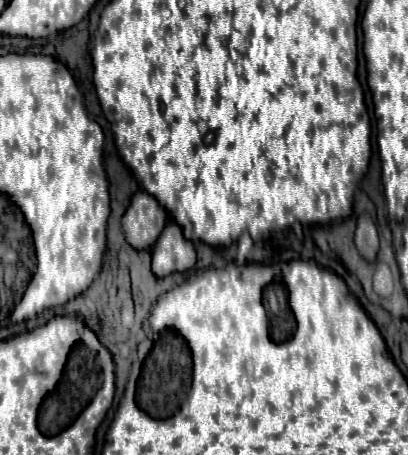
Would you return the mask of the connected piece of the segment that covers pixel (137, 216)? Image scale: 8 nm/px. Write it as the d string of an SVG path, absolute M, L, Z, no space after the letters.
M140 190L132 196L130 208L122 216L122 230L128 242L136 250L152 248L168 222L168 212L160 208L156 198L146 190Z

